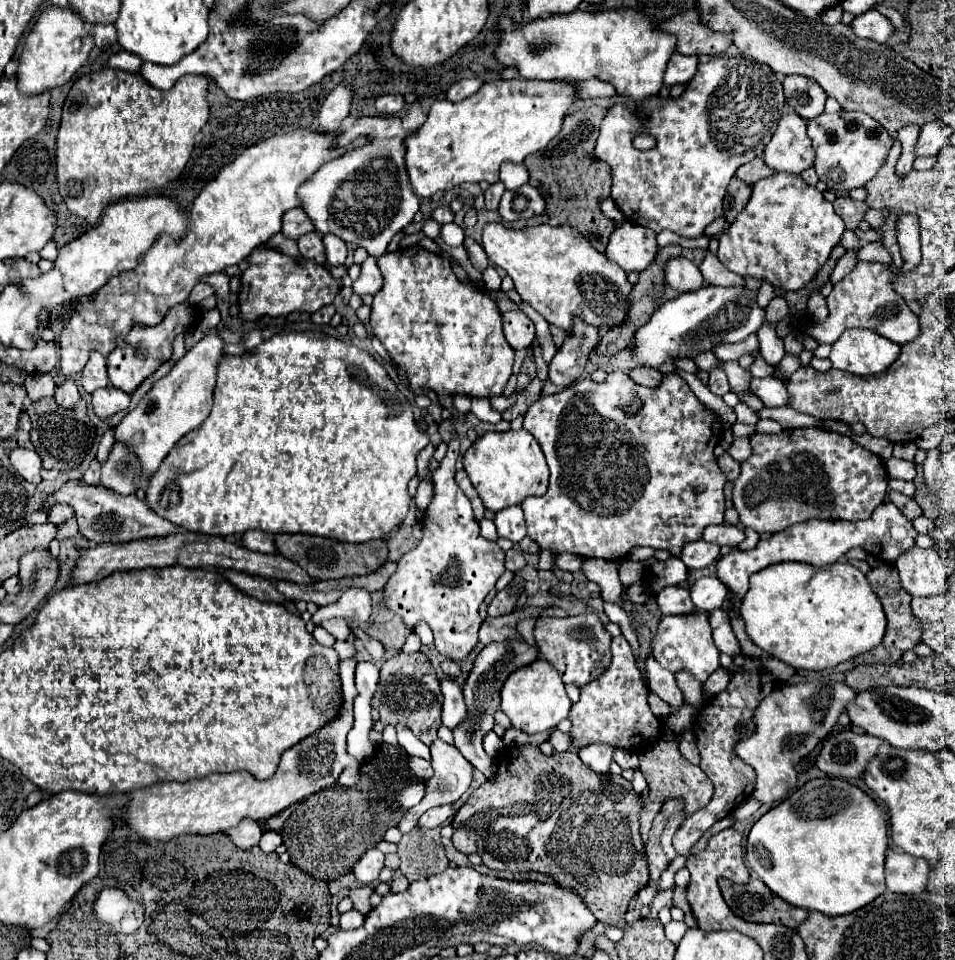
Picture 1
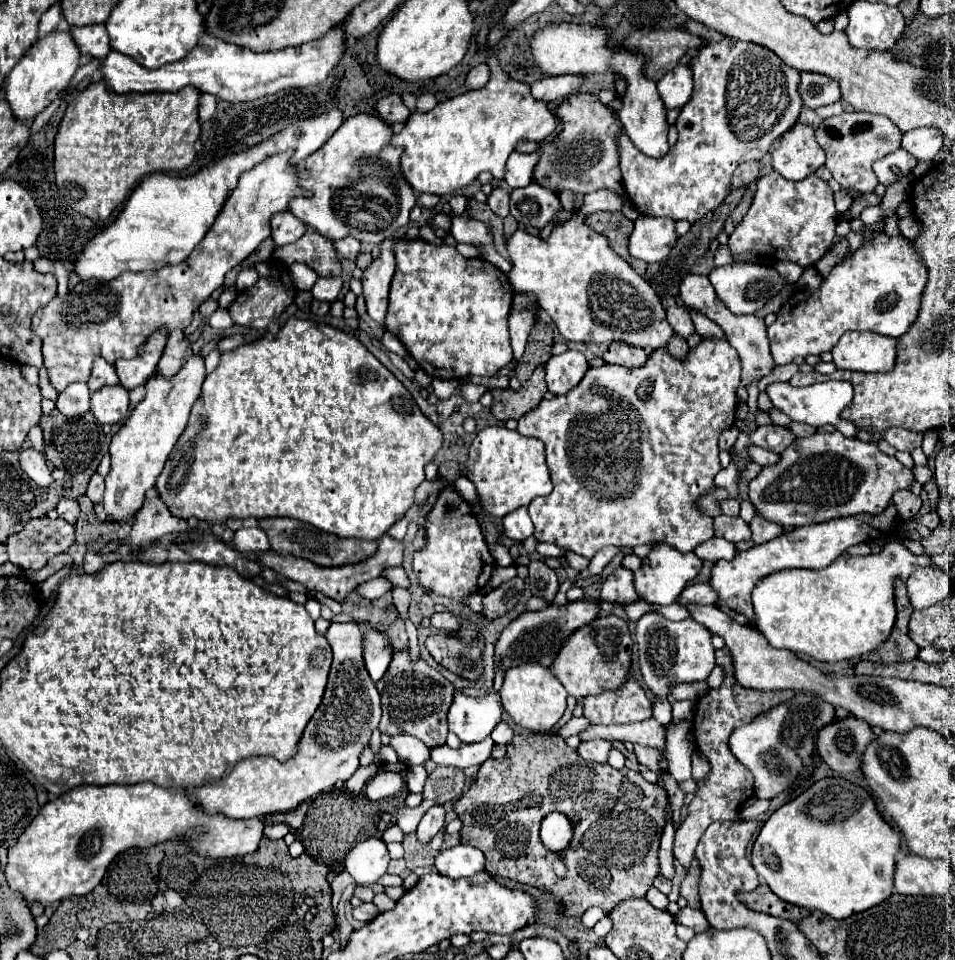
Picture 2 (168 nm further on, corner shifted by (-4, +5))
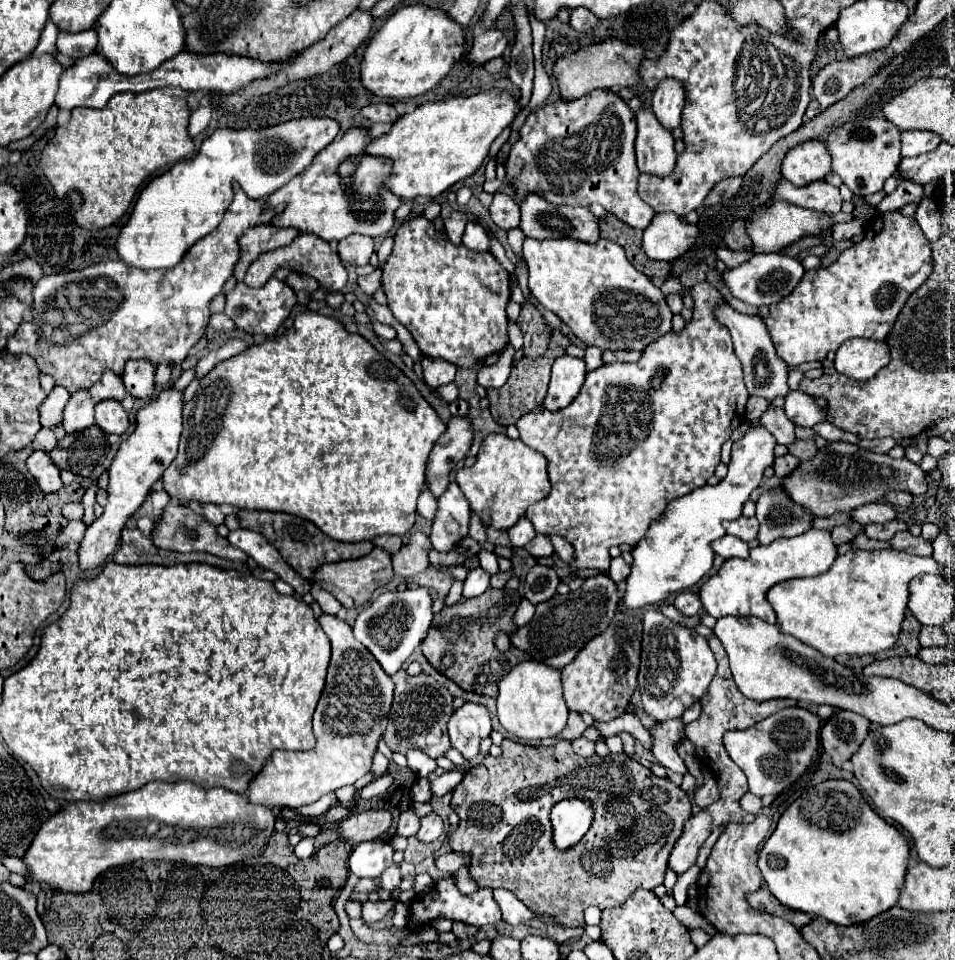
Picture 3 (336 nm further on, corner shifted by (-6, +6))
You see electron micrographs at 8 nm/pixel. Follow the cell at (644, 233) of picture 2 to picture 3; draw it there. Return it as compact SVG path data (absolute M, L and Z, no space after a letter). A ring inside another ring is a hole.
M657 213L651 225L643 231L643 249L649 259L673 261L687 253L697 239L697 225L677 217L675 213Z

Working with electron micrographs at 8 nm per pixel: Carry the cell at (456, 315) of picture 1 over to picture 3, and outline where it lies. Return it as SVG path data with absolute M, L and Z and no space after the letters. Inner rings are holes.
M413 217L413 219L407 219L401 223L401 227L397 229L395 233L395 245L393 245L393 251L391 255L387 257L385 265L383 265L383 291L387 295L387 305L393 313L393 317L407 329L411 331L411 335L415 337L419 349L423 355L427 357L441 357L457 367L475 367L479 365L481 359L485 359L487 355L491 353L499 353L505 345L507 345L507 315L505 315L505 307L509 303L509 285L511 285L511 277L509 277L509 271L491 255L491 253L477 253L477 251L471 251L467 249L465 245L453 245L447 237L445 231L439 231L433 227L431 221L427 221L425 217Z

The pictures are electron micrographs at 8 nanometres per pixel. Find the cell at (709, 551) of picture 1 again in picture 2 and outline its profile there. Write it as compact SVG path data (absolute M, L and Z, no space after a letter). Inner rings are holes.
M713 536L711 540L703 542L703 546L697 546L693 552L695 552L701 560L713 560L713 562L717 562L717 560L721 560L721 558L731 560L737 550L735 550L735 544L733 544L733 542Z

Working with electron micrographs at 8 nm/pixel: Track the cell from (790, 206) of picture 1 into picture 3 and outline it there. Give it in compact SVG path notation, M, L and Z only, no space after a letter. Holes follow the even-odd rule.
M781 179L771 199L783 199L799 207L807 207L813 211L825 211L825 213L837 213L841 211L841 195L839 189L829 185L827 181L815 181L805 187L795 187L789 181Z

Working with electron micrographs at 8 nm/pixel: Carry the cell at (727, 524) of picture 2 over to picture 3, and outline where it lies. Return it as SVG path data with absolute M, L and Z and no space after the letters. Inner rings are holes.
M739 517L735 521L725 521L725 531L733 537L739 537L743 541L753 541L757 537L759 531L759 521L755 517L747 519L747 517Z

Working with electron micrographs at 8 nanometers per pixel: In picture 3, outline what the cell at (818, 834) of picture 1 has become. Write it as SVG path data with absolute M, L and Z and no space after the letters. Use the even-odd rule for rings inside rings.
M823 781L795 799L781 815L777 829L759 851L759 869L769 891L785 907L847 927L865 923L897 905L907 871L909 851L907 839L893 825L885 823L885 819L873 813L853 783Z

